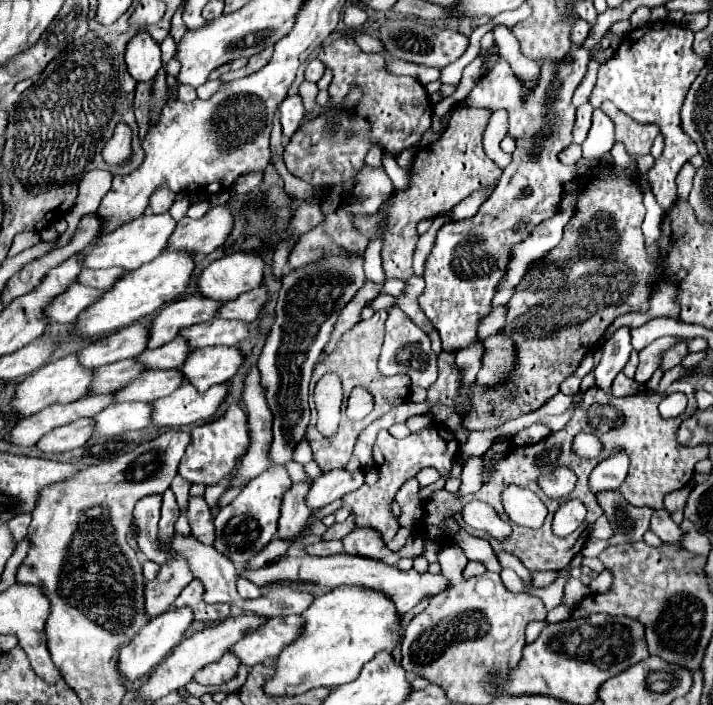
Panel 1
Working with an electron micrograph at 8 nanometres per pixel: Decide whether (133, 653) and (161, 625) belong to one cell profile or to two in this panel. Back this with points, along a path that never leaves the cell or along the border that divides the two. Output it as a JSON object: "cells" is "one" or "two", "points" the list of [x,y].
{"cells":"one","points":[[150,634]]}

